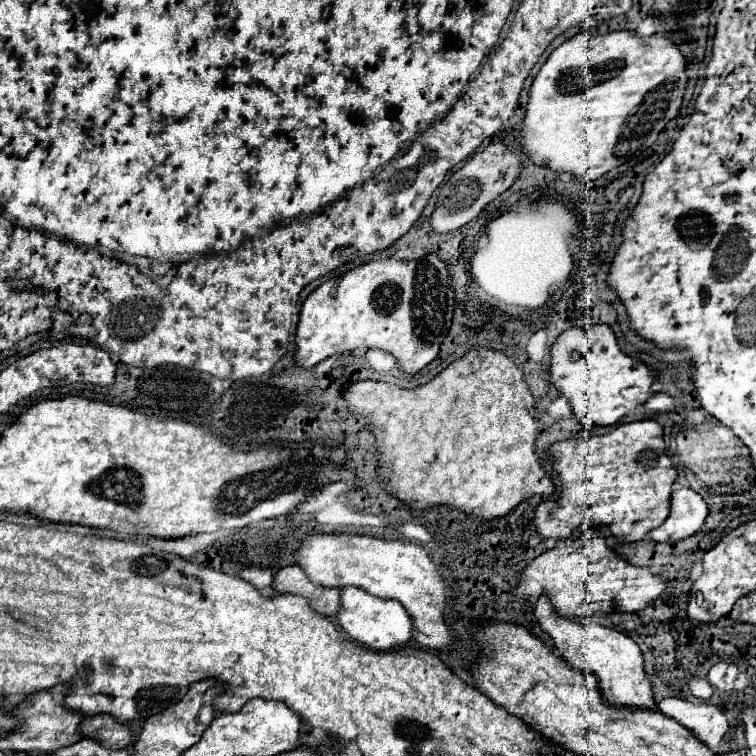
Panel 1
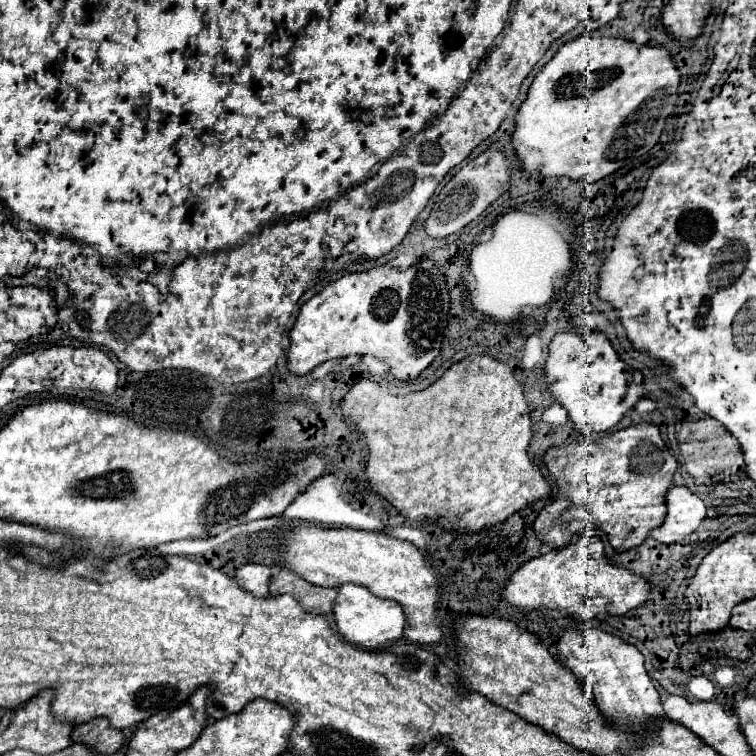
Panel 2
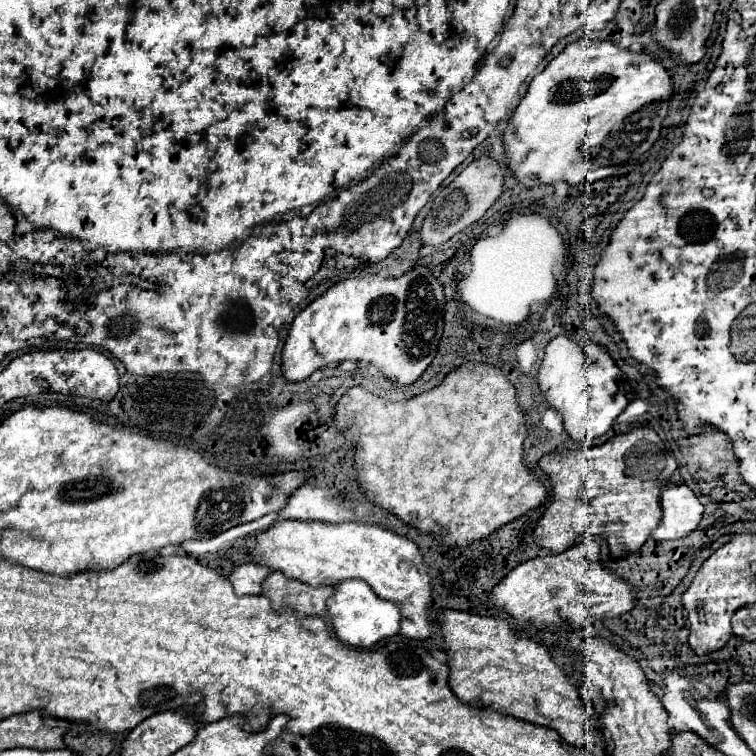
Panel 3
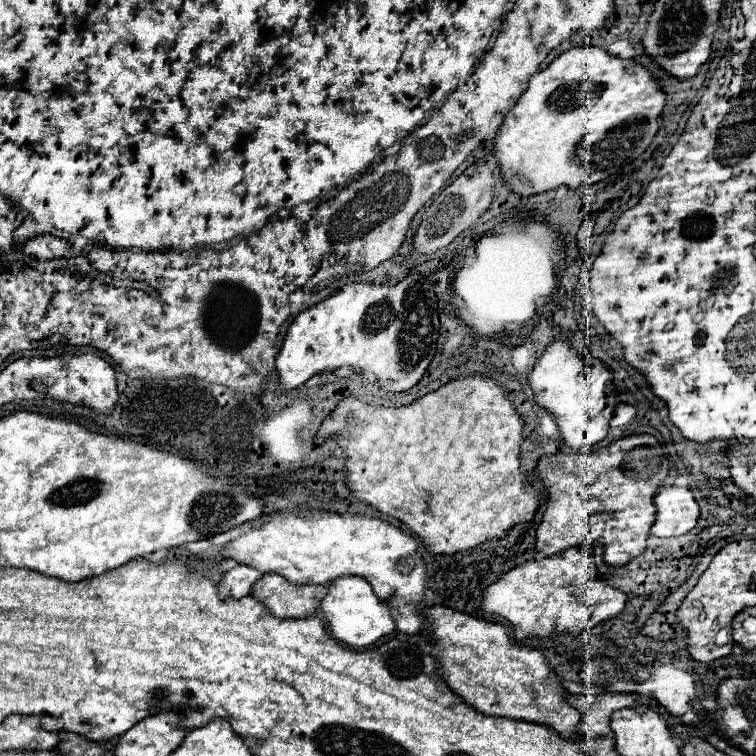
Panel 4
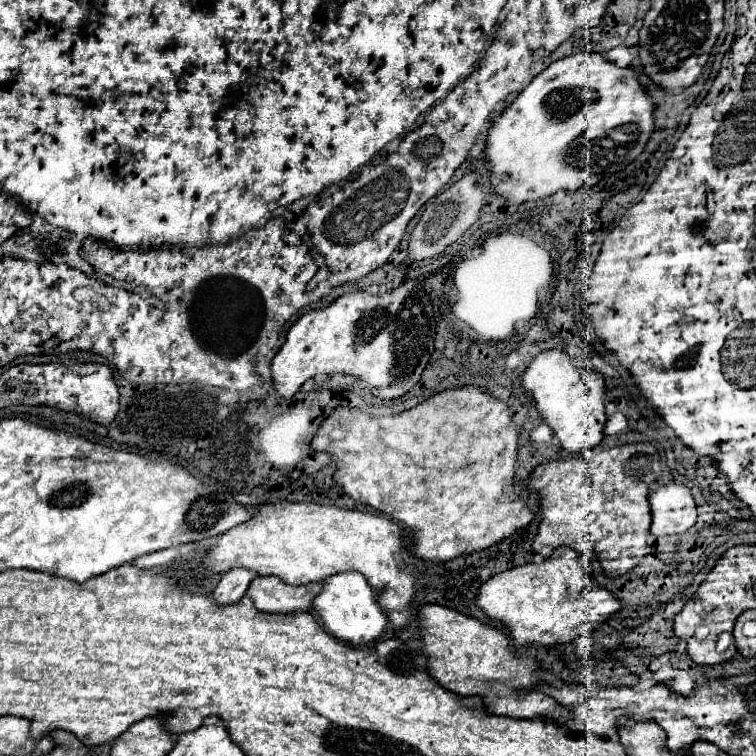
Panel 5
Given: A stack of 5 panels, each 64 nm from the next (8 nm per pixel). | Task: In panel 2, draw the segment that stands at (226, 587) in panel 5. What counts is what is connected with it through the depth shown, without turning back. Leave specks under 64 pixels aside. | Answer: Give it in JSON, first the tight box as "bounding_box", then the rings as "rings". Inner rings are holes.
{"bounding_box":[234,564,270,596],"rings":[[[244,564],[234,574],[236,582],[254,596],[270,596],[268,582],[270,582],[270,568],[262,564]]]}

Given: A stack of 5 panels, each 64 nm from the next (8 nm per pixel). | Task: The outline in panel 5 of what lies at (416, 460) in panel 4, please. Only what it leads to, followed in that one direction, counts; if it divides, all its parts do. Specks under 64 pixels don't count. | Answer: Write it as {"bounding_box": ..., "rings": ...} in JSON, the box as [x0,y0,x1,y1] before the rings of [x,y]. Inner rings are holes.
{"bounding_box":[310,386,534,562],"rings":[[[464,386],[464,388],[454,388],[454,390],[444,390],[440,394],[430,396],[428,400],[424,400],[422,404],[414,406],[412,410],[406,410],[402,414],[396,416],[384,416],[384,418],[370,418],[364,412],[350,408],[346,404],[338,406],[318,428],[316,436],[310,442],[312,450],[316,452],[326,452],[336,460],[336,472],[334,472],[334,482],[338,482],[342,486],[342,490],[354,498],[356,502],[368,504],[378,512],[384,512],[392,518],[396,518],[400,524],[408,526],[412,536],[414,536],[414,554],[422,560],[430,560],[430,562],[448,562],[452,558],[458,558],[462,554],[474,554],[480,552],[484,548],[490,548],[492,544],[502,542],[504,538],[512,536],[516,530],[524,528],[526,524],[530,524],[530,520],[534,518],[532,510],[528,508],[528,504],[524,500],[520,500],[516,488],[512,486],[514,480],[514,470],[516,470],[516,450],[518,450],[518,428],[512,422],[512,416],[508,412],[508,406],[500,400],[496,400],[490,394],[484,394],[480,388],[476,386]]]}

